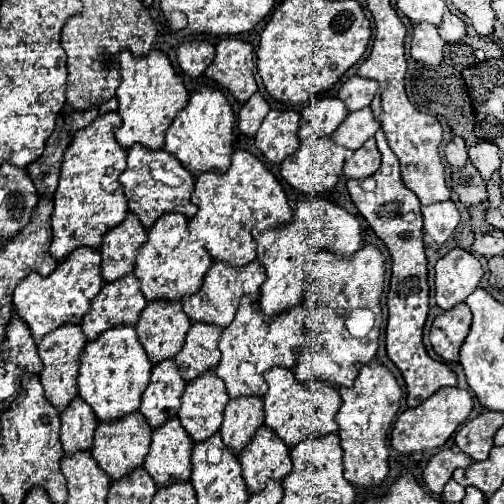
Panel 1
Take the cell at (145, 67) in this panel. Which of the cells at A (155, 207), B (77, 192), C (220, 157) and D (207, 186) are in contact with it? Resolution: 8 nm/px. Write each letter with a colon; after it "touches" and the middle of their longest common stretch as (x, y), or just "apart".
A: touches (145, 146)
B: touches (116, 131)
C: touches (172, 119)
D: apart

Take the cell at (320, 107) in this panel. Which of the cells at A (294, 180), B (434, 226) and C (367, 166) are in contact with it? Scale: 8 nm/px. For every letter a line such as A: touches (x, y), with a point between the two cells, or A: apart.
A: touches (315, 137)
B: apart
C: apart

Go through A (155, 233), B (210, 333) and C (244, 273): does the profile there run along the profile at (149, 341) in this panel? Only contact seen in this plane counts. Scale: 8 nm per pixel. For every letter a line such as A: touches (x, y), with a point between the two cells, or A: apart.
A: touches (164, 298)
B: touches (184, 340)
C: touches (184, 311)

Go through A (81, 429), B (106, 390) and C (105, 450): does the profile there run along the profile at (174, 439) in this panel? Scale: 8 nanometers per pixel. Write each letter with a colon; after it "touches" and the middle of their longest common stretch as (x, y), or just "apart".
A: apart
B: apart
C: touches (148, 447)

